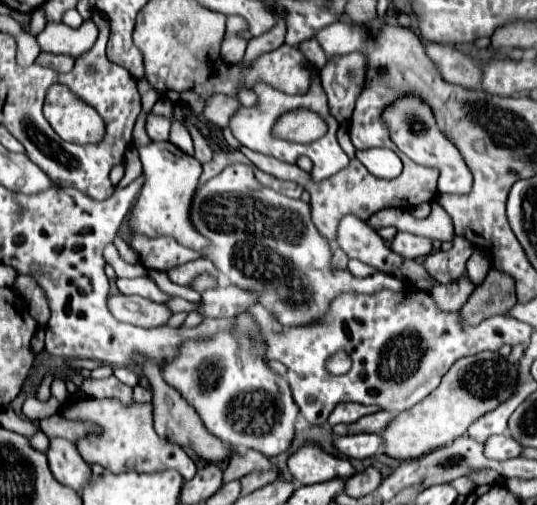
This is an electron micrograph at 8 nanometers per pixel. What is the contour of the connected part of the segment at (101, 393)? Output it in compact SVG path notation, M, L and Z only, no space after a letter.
M115 375L107 379L85 379L81 391L85 391L93 399L117 399L123 405L133 403L133 389L117 381Z

